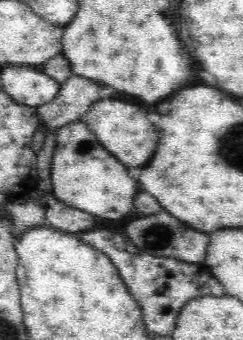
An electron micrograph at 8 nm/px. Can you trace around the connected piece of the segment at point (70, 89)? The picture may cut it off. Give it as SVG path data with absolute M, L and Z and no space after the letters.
M70 77L62 83L58 95L48 103L36 107L38 119L47 127L47 135L64 127L70 121L78 121L92 103L100 99L102 87L84 77Z

